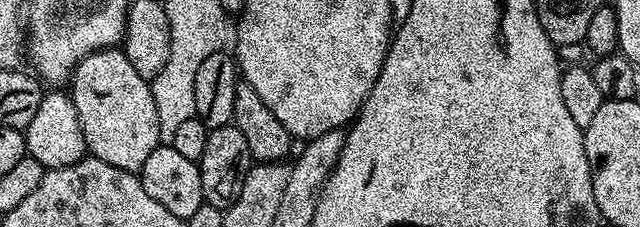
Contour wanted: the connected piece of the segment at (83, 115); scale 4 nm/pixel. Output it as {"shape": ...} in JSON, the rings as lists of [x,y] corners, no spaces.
{"shape":[[[105,49],[90,52],[75,67],[70,80],[70,94],[78,113],[78,125],[82,125],[88,155],[106,161],[106,165],[139,173],[142,165],[146,165],[146,157],[161,146],[151,82],[135,71],[123,50]]]}

